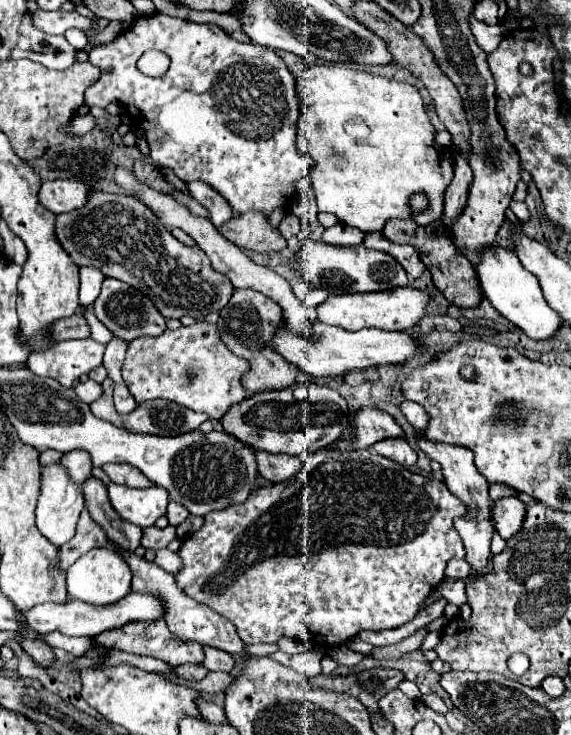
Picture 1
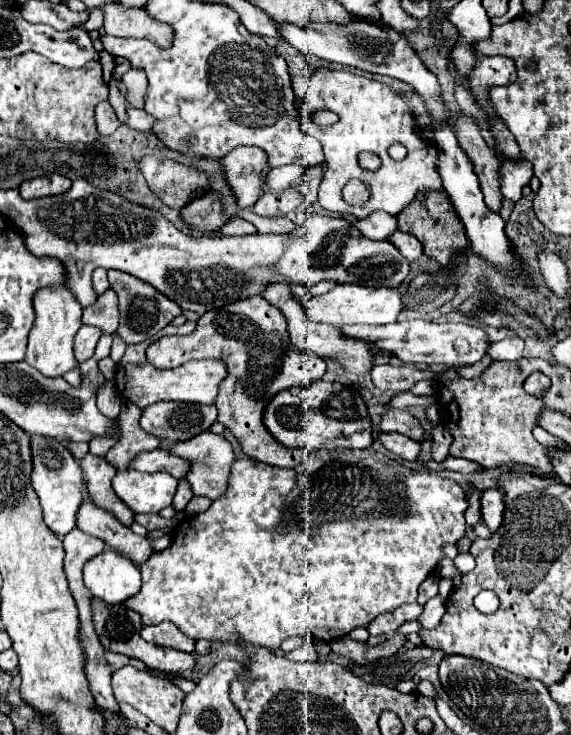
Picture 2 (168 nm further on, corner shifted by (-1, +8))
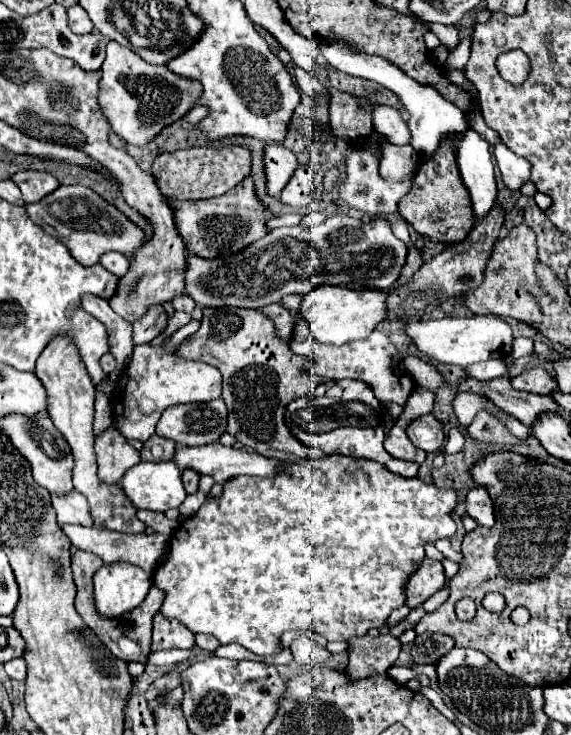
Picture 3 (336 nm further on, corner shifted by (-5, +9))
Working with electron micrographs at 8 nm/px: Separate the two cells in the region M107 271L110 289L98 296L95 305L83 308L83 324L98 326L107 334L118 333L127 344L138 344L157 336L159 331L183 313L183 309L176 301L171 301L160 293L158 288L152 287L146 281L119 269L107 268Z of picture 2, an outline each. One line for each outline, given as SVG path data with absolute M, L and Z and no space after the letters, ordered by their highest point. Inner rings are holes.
M107 268L107 271L110 288L116 291L119 298L119 310L121 310L117 333L125 343L138 344L150 340L150 337L157 336L159 331L166 328L173 319L183 313L183 309L176 304L176 301L171 301L170 298L160 293L158 288L152 287L146 281L119 269Z
M111 288L98 296L95 305L83 308L83 324L98 326L107 334L117 333L120 320L119 298L116 291Z

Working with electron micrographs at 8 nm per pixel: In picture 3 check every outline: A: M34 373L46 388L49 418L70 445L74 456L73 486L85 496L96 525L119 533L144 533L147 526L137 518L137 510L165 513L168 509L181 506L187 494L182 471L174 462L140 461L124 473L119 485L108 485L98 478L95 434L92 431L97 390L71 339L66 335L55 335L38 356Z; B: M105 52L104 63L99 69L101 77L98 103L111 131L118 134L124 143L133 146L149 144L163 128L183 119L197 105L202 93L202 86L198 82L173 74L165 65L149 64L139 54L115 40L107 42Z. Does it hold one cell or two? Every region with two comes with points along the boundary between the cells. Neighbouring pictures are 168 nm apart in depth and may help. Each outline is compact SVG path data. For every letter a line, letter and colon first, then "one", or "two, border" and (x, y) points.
A: two, border (120, 484), (123, 493), (137, 509)
B: one

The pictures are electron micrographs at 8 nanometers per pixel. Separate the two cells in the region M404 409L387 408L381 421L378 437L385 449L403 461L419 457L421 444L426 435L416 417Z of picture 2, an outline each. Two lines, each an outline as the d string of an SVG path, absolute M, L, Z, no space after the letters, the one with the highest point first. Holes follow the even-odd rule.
M387 408L381 421L381 432L400 433L422 443L426 439L424 429L416 417L404 409Z
M380 432L378 437L386 450L403 461L414 461L419 457L421 444L418 441L393 432Z

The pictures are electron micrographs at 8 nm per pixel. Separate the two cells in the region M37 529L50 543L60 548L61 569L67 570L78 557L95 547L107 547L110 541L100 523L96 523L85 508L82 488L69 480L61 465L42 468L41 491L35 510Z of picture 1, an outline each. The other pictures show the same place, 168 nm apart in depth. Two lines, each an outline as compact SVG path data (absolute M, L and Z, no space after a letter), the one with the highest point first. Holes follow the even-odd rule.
M54 463L42 468L41 491L36 505L35 516L37 529L50 543L60 548L70 541L76 532L77 522L81 511L85 508L82 488L69 480L61 465Z
M86 508L81 511L76 532L70 541L60 547L61 569L67 570L78 557L95 547L107 547L110 541L100 523L96 523Z

